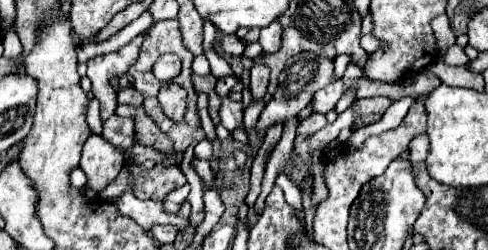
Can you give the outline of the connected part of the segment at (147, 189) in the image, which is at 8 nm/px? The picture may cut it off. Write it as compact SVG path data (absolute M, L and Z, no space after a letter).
M129 164L123 166L117 180L109 188L105 188L101 198L103 200L119 198L119 194L123 194L125 188L129 186L133 194L141 200L147 198L163 200L171 190L183 186L185 182L187 180L183 178L183 172L177 166L155 164L151 170L145 170L141 164Z

